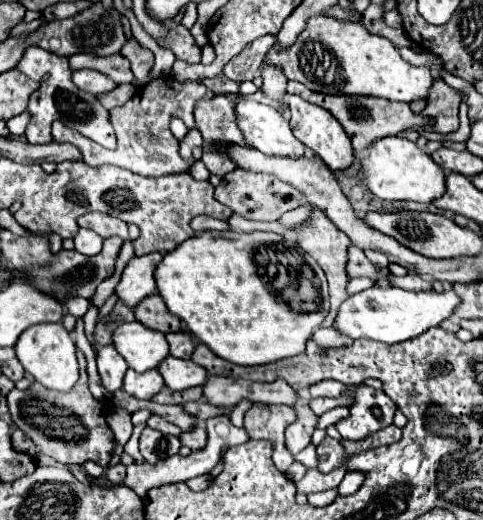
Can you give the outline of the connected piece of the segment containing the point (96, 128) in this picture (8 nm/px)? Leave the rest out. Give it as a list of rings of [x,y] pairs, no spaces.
[[[29,47],[29,51],[25,51],[21,63],[17,65],[17,69],[21,69],[29,79],[39,81],[41,87],[31,95],[27,111],[31,115],[27,129],[25,129],[25,137],[27,143],[37,145],[37,143],[51,143],[53,135],[51,135],[51,125],[53,121],[61,121],[67,127],[79,131],[83,137],[93,139],[95,143],[113,149],[115,147],[115,133],[109,121],[109,111],[97,101],[95,95],[81,91],[73,79],[71,79],[71,67],[69,67],[69,59],[59,57],[59,55],[49,55],[45,49],[41,47]]]

